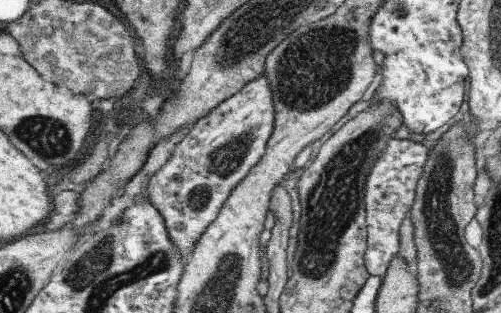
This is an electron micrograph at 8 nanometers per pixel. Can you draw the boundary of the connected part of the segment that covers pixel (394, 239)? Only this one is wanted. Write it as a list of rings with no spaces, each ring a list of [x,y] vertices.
[[[391,139],[367,173],[364,188],[367,248],[365,268],[370,276],[384,276],[391,259],[399,253],[399,235],[406,228],[419,177],[429,156],[429,148],[410,139]]]

